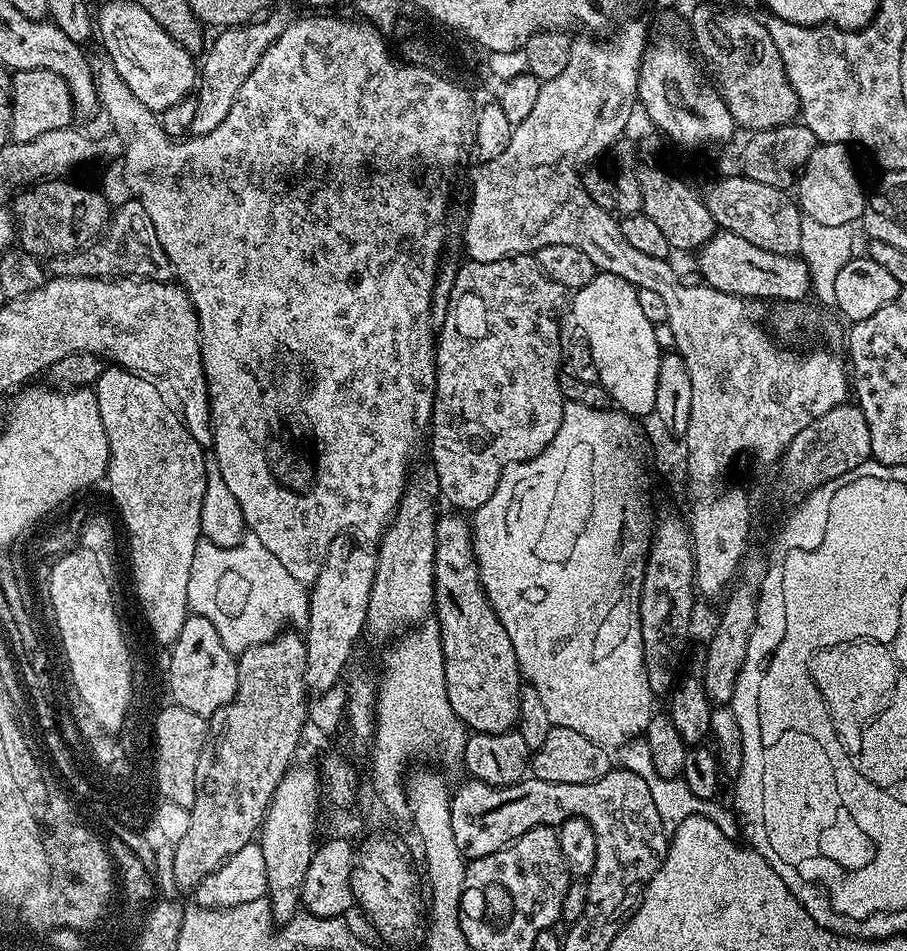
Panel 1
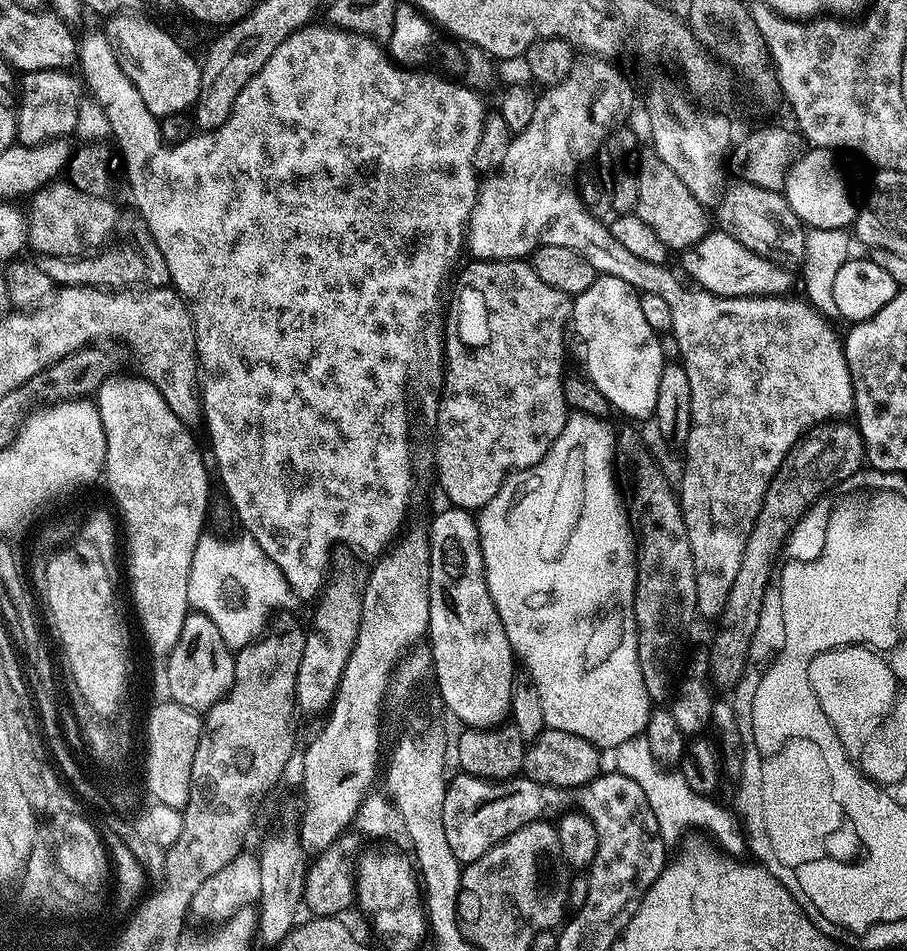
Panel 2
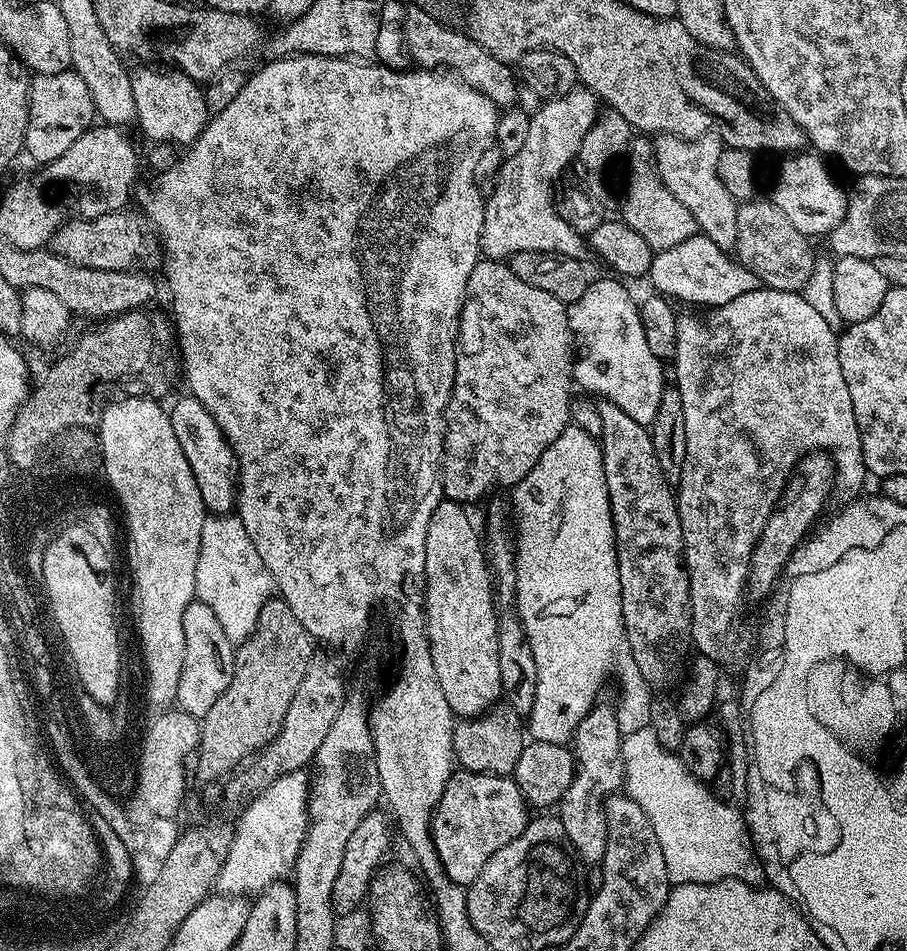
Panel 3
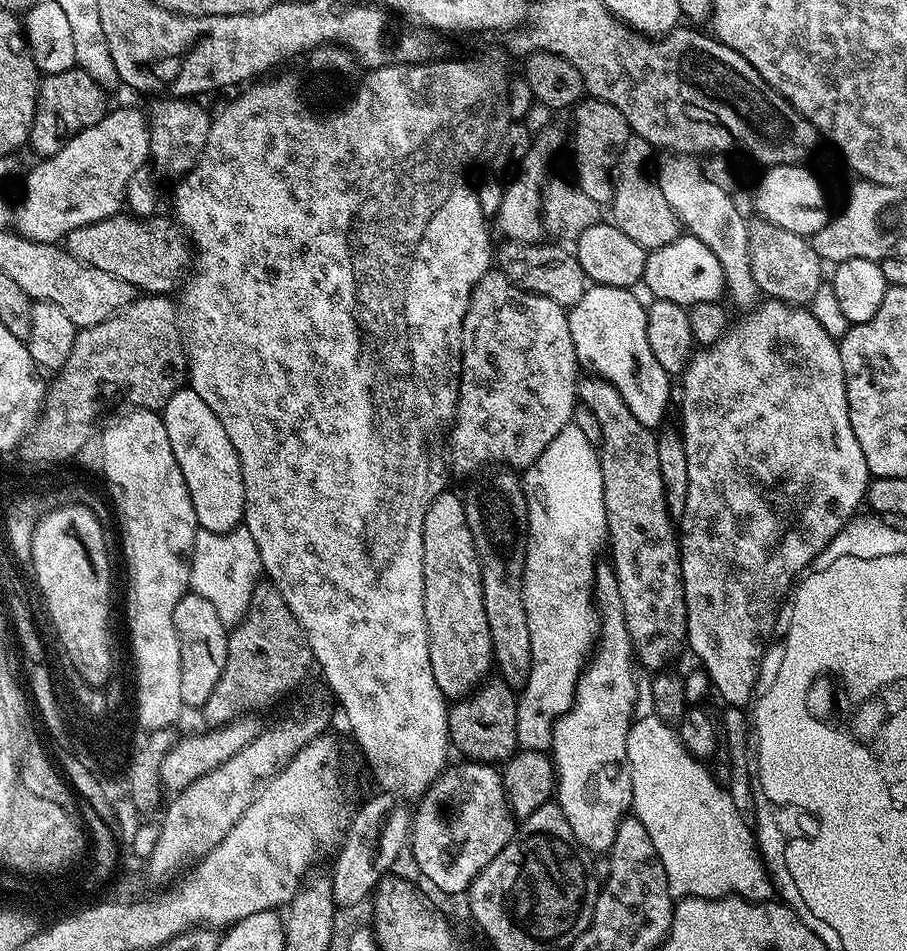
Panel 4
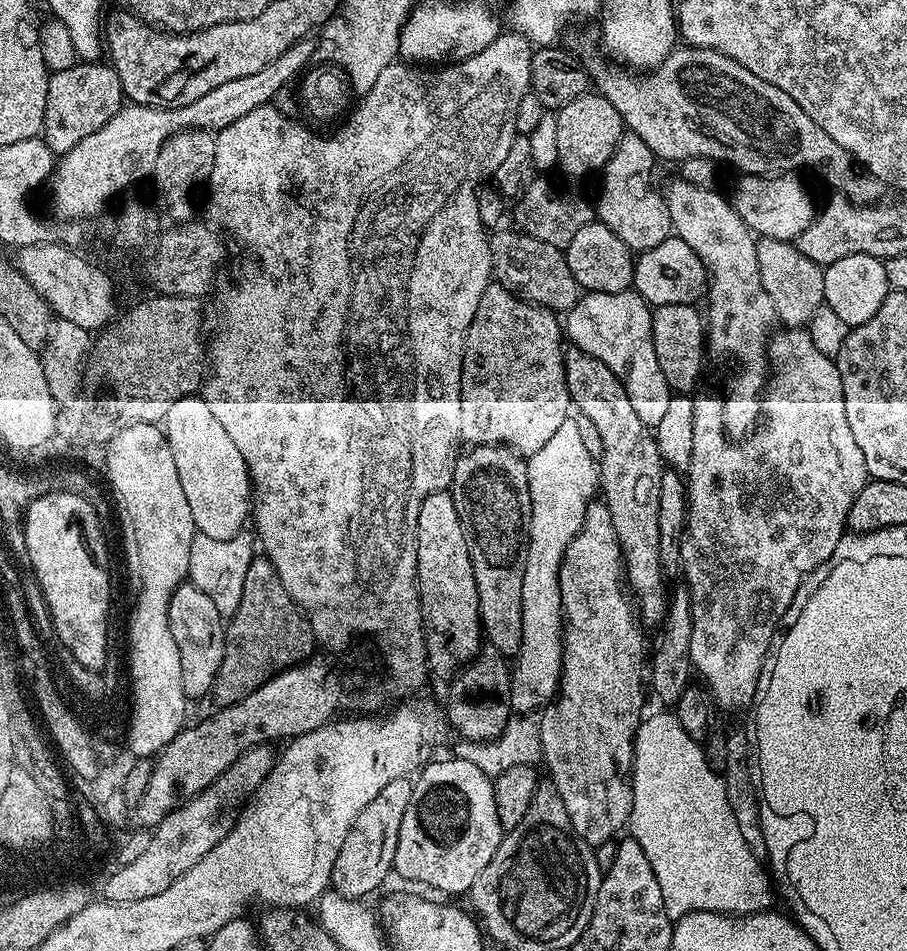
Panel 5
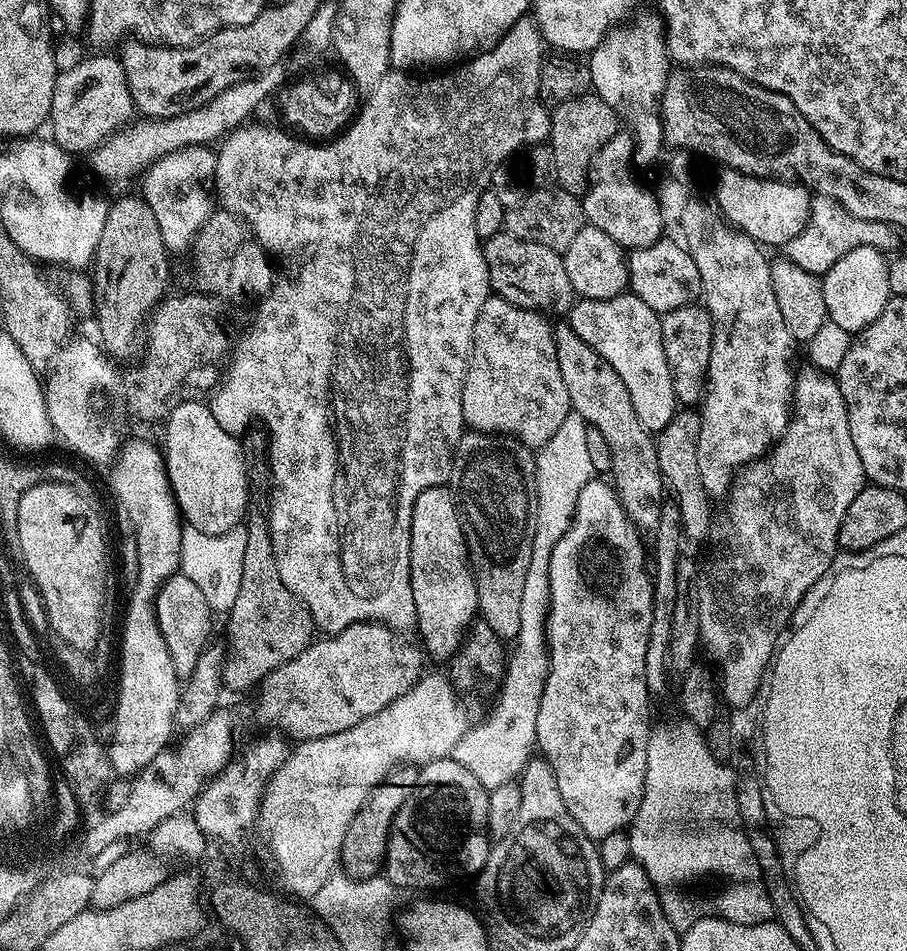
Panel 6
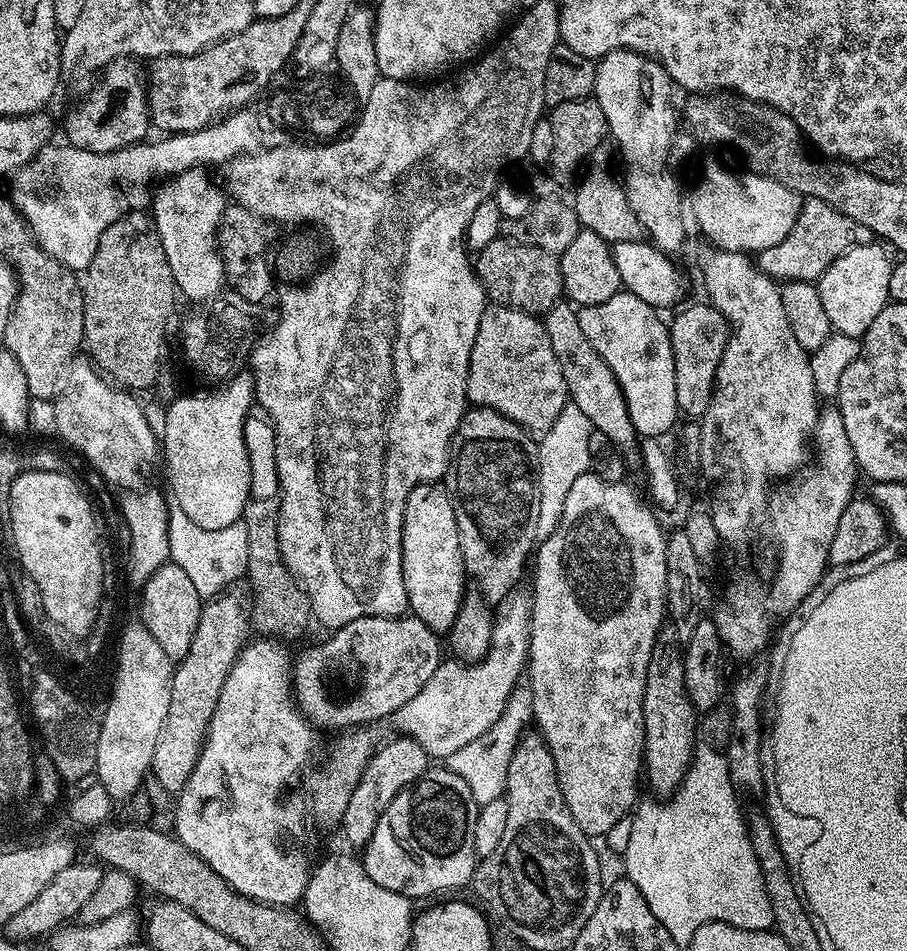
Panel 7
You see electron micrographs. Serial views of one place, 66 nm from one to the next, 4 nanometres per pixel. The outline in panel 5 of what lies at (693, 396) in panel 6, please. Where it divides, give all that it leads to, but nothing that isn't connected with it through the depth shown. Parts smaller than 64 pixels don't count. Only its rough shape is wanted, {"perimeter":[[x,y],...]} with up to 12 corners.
{"perimeter":[[696,304],[652,308],[662,378],[676,394],[700,380],[706,320]]}

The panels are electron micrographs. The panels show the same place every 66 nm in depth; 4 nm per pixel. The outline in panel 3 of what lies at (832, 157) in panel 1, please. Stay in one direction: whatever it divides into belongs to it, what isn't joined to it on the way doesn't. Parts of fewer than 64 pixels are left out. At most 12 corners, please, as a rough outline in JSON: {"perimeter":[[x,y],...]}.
{"perimeter":[[819,153],[781,159],[770,199],[804,236],[845,217]]}

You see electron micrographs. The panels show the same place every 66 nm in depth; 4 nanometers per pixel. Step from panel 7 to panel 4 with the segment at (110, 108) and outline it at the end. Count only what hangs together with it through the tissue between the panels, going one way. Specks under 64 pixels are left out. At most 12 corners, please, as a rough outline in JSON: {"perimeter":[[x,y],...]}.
{"perimeter":[[74,67],[44,76],[28,144],[53,156],[109,111]]}

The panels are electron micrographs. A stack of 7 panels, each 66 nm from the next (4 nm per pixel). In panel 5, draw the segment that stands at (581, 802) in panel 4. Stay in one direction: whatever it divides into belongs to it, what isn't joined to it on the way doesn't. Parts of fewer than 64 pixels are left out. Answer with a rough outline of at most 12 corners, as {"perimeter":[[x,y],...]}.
{"perimeter":[[610,510],[560,567],[540,751],[576,835],[632,819],[645,629]]}

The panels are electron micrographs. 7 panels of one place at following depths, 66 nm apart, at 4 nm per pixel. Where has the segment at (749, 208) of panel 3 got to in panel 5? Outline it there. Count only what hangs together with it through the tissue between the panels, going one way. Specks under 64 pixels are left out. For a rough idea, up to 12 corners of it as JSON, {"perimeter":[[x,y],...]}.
{"perimeter":[[756,241],[758,274],[784,328],[824,303],[824,268],[795,243]]}

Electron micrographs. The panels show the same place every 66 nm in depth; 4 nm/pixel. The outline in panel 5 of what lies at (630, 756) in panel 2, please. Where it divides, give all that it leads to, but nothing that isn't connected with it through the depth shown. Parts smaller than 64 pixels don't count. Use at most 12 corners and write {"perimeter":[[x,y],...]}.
{"perimeter":[[675,711],[632,743],[630,836],[666,910],[773,907],[723,775]]}

